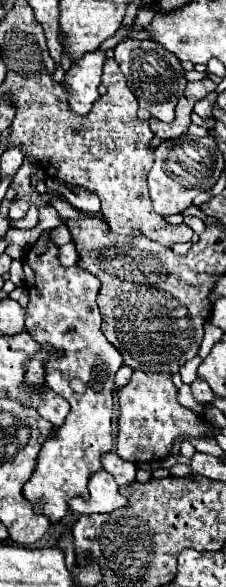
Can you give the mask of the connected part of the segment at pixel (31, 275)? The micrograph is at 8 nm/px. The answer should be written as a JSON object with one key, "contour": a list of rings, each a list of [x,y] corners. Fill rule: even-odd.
{"contour":[[[51,229],[43,231],[41,237],[35,241],[35,245],[29,247],[23,259],[23,271],[25,271],[25,287],[31,289],[29,293],[29,305],[27,305],[27,319],[25,329],[33,335],[33,339],[41,345],[51,345],[55,349],[61,349],[63,355],[51,353],[45,369],[45,385],[51,387],[57,395],[61,395],[69,405],[71,411],[61,427],[47,437],[47,443],[41,445],[35,473],[23,487],[23,495],[29,503],[37,503],[41,497],[47,501],[43,507],[43,513],[49,517],[51,523],[59,521],[67,513],[67,499],[73,495],[87,497],[87,479],[91,473],[101,469],[101,455],[111,451],[113,437],[111,437],[111,417],[113,417],[113,387],[115,387],[115,373],[123,365],[123,355],[103,337],[101,331],[101,313],[97,307],[97,295],[99,295],[99,279],[93,273],[87,273],[79,267],[63,267],[59,263],[59,245],[51,241]]]}

